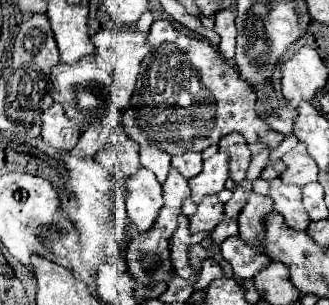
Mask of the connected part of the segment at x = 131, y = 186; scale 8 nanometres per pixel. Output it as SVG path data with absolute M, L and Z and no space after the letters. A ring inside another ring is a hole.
M140 167L140 171L134 177L126 179L126 187L128 187L126 209L134 229L138 233L150 229L164 203L162 187L156 181L156 175Z

